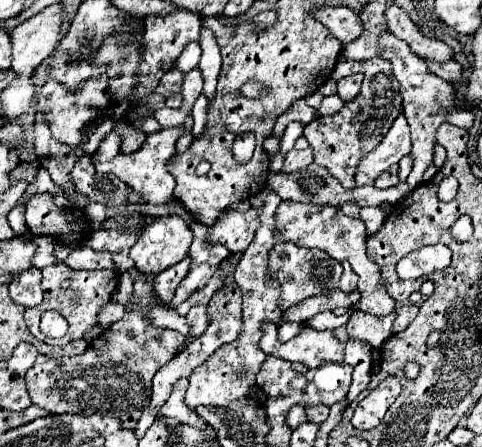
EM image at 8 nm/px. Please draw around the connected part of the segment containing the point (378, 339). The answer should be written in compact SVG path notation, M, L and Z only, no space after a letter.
M395 312L387 316L371 316L371 314L351 314L347 322L347 332L351 338L365 340L373 348L381 348L383 342L393 334L391 326L395 322Z

